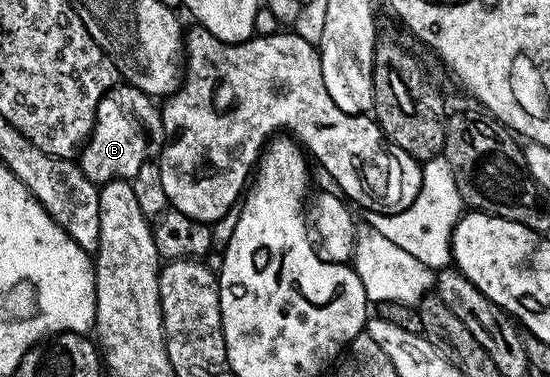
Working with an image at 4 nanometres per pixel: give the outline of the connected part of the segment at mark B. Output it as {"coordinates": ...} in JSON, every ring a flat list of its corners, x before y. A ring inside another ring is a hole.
{"coordinates":[[119,83,106,92,94,116,94,131,80,150,80,164,84,175,95,183,115,179,132,179,148,159,146,140,150,133,162,137,162,115,159,106,136,87]]}

